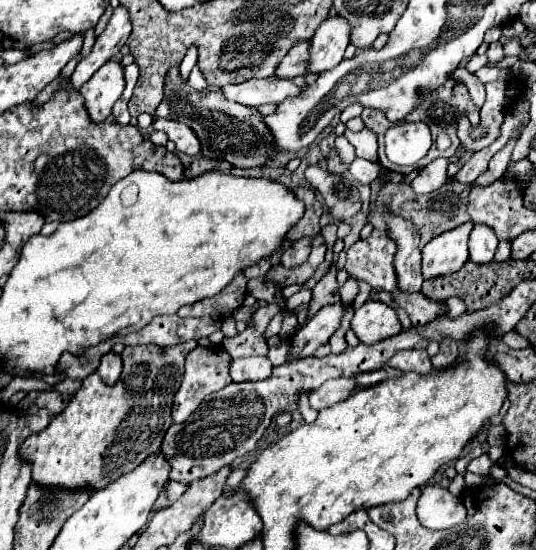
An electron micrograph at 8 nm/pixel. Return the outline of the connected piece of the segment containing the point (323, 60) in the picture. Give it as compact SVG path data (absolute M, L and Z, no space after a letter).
M329 17L329 21L323 21L311 39L307 73L319 75L339 65L349 45L349 33L351 27L341 17Z

